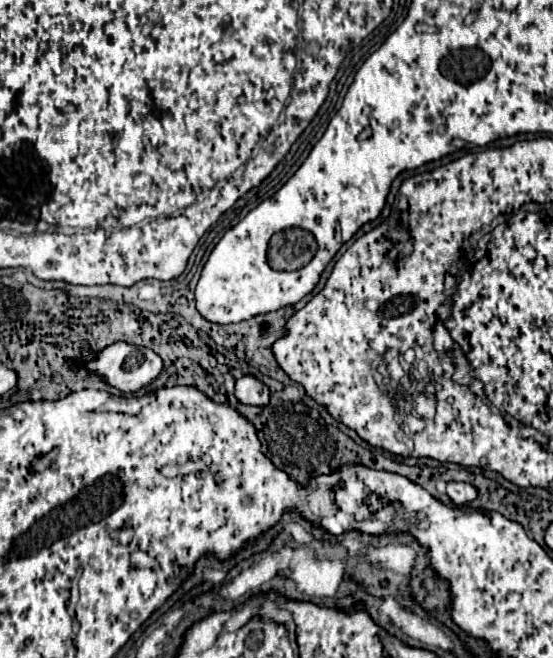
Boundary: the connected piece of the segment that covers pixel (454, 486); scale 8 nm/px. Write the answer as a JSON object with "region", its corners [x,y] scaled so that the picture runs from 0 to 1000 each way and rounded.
{"region":[[[808,734],[808,752],[823,767],[841,767],[863,755],[863,743],[852,734]]]}

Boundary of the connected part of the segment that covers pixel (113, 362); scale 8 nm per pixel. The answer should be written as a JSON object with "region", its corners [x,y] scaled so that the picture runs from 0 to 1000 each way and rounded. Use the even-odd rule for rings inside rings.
{"region":[[[204,521],[161,555],[165,567],[183,570],[208,591],[233,597],[273,582],[295,561],[291,543],[266,527]]]}

